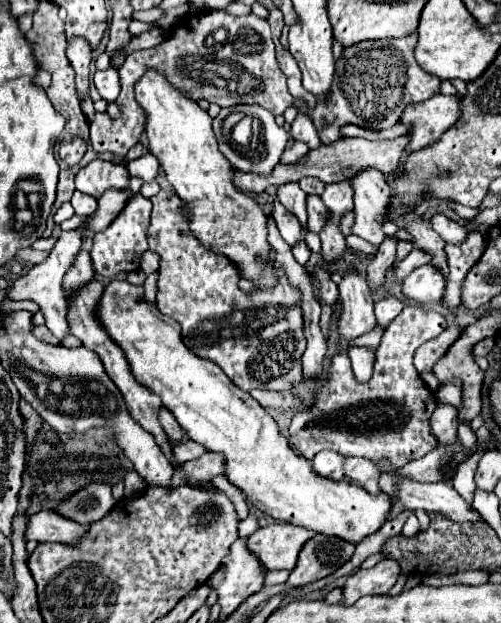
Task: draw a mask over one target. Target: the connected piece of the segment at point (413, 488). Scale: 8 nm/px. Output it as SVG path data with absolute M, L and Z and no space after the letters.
M401 481L401 489L397 489L397 493L389 499L391 505L403 505L409 511L441 511L455 523L481 521L481 517L467 507L465 499L445 481L437 481L433 485L421 485L419 481Z

